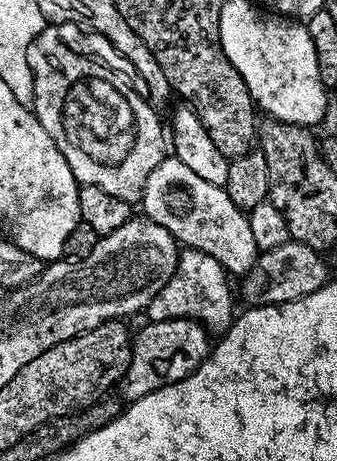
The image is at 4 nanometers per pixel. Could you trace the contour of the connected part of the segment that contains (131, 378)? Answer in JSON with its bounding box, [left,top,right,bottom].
[118,317,210,403]

